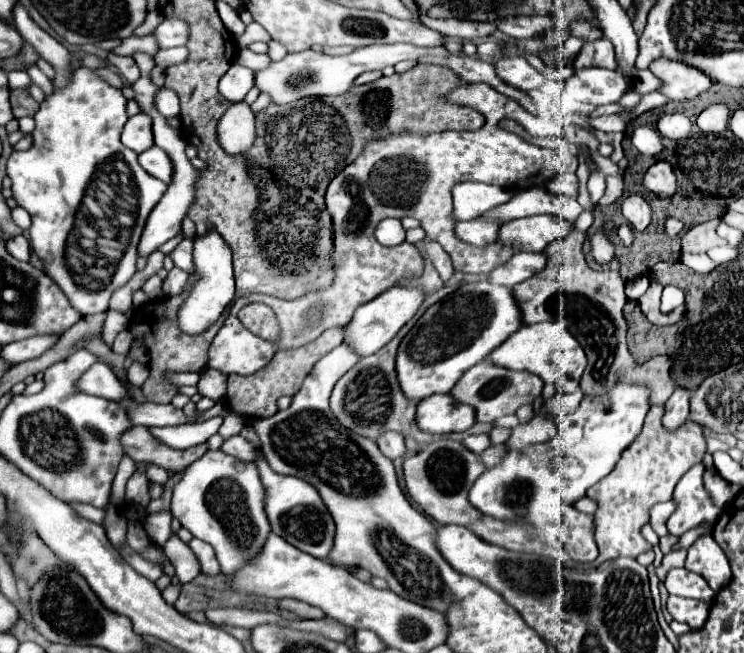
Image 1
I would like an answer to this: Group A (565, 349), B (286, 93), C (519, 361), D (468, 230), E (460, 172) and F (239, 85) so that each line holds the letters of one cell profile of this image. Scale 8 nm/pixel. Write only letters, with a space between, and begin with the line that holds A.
A C
B
D
E
F

